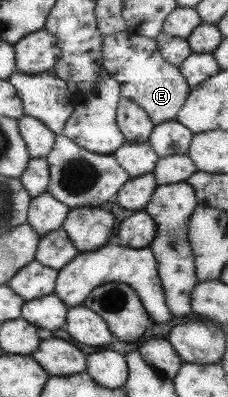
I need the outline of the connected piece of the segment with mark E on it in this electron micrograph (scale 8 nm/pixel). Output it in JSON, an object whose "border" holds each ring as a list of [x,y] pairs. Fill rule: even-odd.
{"border":[[[126,31],[110,34],[102,39],[100,64],[109,75],[109,79],[114,79],[119,84],[120,97],[129,99],[142,108],[153,126],[175,120],[190,89],[178,68],[161,58],[155,40],[136,34],[127,34]]]}

